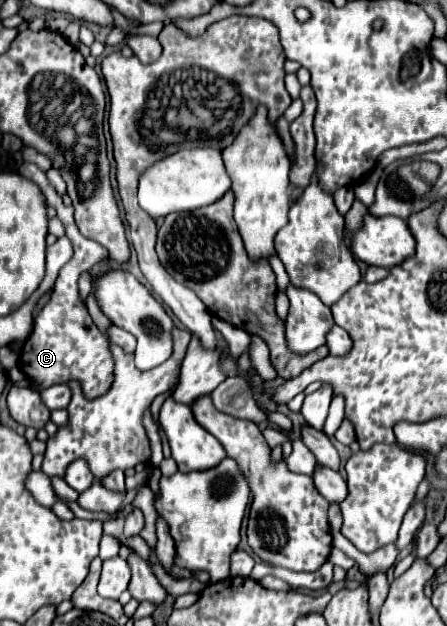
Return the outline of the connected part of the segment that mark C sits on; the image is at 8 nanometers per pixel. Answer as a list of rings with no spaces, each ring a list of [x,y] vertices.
[[[23,163],[19,173],[33,181],[35,185],[39,185],[43,189],[43,195],[47,197],[49,205],[53,205],[57,209],[57,217],[63,221],[65,225],[65,235],[71,239],[73,243],[73,257],[69,259],[69,263],[65,263],[59,271],[59,279],[55,283],[55,291],[51,295],[51,301],[41,309],[41,313],[35,317],[33,323],[33,331],[25,341],[25,347],[19,351],[19,369],[25,373],[25,377],[31,381],[31,389],[33,391],[43,391],[51,385],[57,383],[69,383],[69,381],[79,381],[83,387],[85,397],[99,397],[103,395],[109,387],[111,387],[111,369],[113,369],[113,361],[111,361],[111,353],[109,353],[109,345],[103,333],[99,333],[99,329],[95,327],[93,319],[87,313],[85,303],[79,297],[79,287],[77,287],[77,279],[79,273],[93,269],[101,257],[107,255],[107,251],[83,237],[73,221],[73,209],[65,207],[61,197],[51,189],[45,173],[33,165],[33,163]]]

